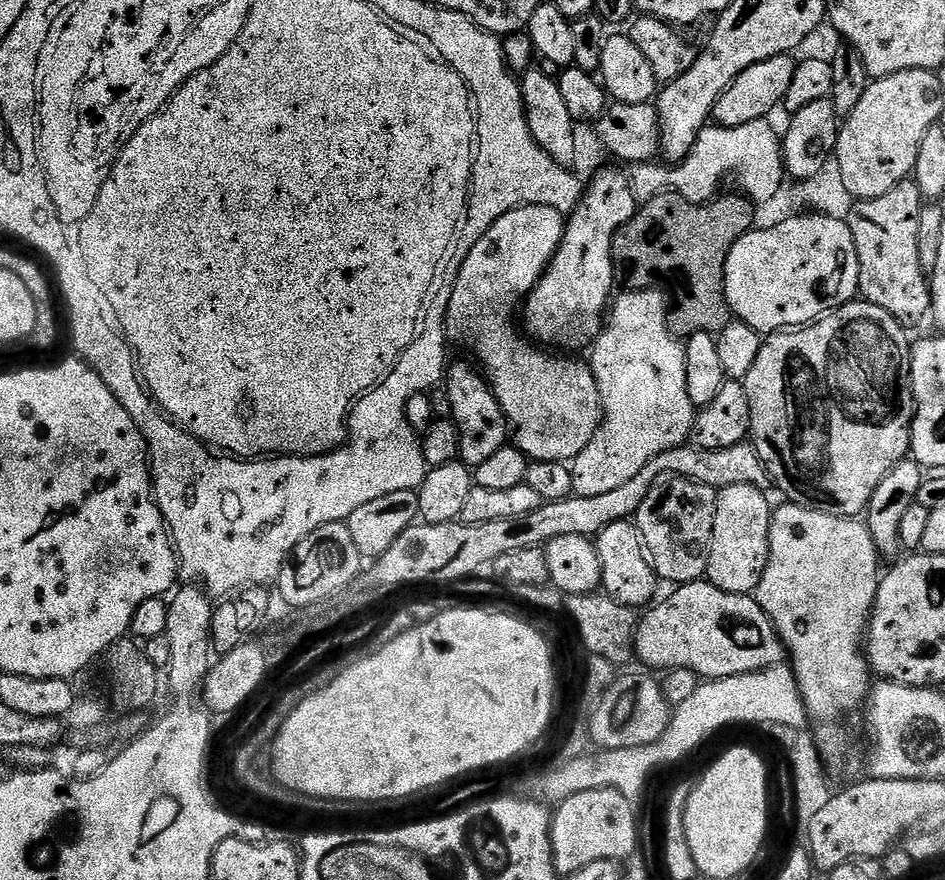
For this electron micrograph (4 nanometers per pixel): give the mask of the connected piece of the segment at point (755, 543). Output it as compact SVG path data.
M726 486L716 494L714 534L708 547L708 583L718 590L743 596L755 593L766 570L770 554L770 522L773 505L768 505L765 489L752 486Z

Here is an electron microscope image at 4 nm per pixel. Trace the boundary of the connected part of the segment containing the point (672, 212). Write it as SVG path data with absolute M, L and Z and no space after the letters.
M665 191L653 200L644 202L636 215L626 221L612 239L612 266L619 283L621 280L623 287L633 292L645 292L654 288L667 294L670 297L668 329L677 338L687 338L703 332L715 334L734 319L732 307L728 305L724 293L726 258L734 242L753 231L758 211L757 205L746 195L737 195L721 195L711 203L692 204L678 193Z

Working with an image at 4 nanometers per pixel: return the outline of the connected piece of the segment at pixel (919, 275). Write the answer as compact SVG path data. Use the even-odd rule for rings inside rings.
M915 179L903 180L894 190L882 194L882 198L856 200L846 213L850 234L854 234L854 246L860 263L859 295L874 306L882 306L906 330L913 330L923 320L929 319L929 279L918 258L918 218L922 197Z

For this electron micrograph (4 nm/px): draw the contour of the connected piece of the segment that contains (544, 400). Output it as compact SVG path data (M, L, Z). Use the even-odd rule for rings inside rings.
M524 204L502 214L502 218L498 218L498 222L494 222L482 238L478 238L474 247L463 253L448 303L447 339L465 348L477 360L475 363L479 371L504 411L511 443L532 462L563 464L575 460L582 450L586 450L586 446L590 446L590 438L594 438L600 429L600 421L604 419L602 398L591 367L585 361L583 364L576 360L580 358L569 358L564 354L547 356L544 353L547 351L525 339L518 327L518 313L554 258L564 237L565 223L565 213L554 210L554 206Z

